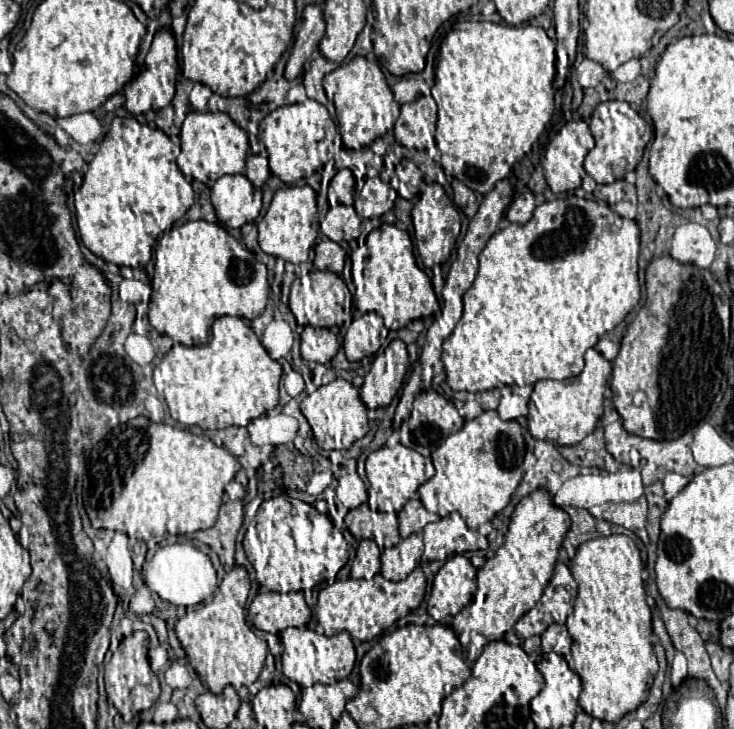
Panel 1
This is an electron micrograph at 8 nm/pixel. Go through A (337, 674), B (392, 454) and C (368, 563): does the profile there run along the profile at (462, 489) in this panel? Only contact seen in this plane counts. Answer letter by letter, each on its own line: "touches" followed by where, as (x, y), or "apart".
A: apart
B: touches (423, 483)
C: apart

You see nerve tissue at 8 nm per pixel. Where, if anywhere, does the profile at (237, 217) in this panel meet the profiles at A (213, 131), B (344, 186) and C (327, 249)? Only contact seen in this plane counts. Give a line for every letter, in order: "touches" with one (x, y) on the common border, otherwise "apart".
A: touches (225, 175)
B: apart
C: apart

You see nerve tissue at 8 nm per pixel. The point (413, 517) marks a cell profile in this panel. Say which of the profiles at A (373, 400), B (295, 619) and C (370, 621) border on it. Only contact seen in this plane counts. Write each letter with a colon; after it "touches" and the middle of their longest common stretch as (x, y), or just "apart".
A: apart
B: apart
C: apart

